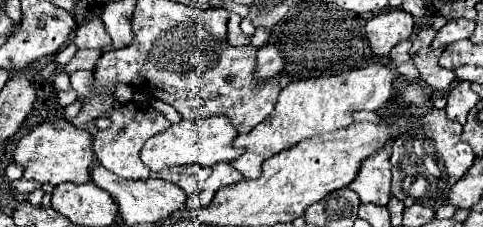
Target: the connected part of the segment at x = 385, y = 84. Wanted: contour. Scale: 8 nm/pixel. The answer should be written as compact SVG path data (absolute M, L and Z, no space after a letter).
M372 62L362 68L346 70L342 74L332 76L318 76L318 78L304 78L290 82L278 96L274 112L252 128L250 134L240 136L238 146L246 148L246 152L232 160L230 164L248 180L254 180L260 176L260 168L264 160L272 158L274 154L292 148L294 144L324 134L334 132L338 128L344 128L354 122L352 114L356 110L378 110L392 94L394 84L394 72L390 66L382 62Z

